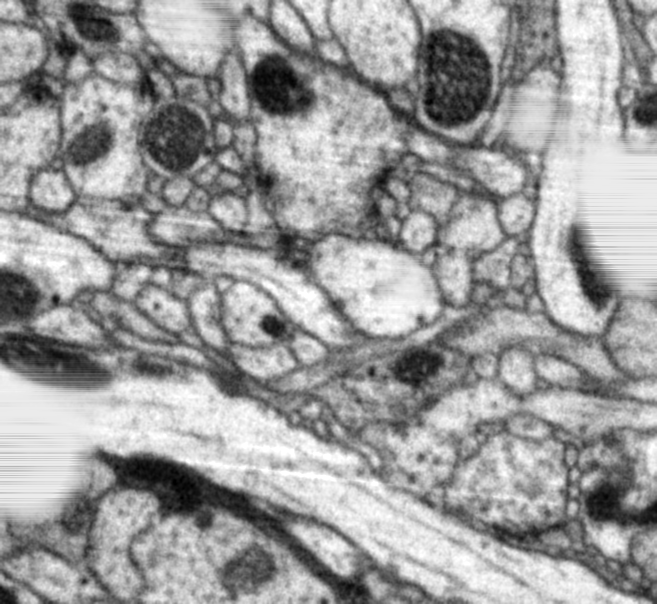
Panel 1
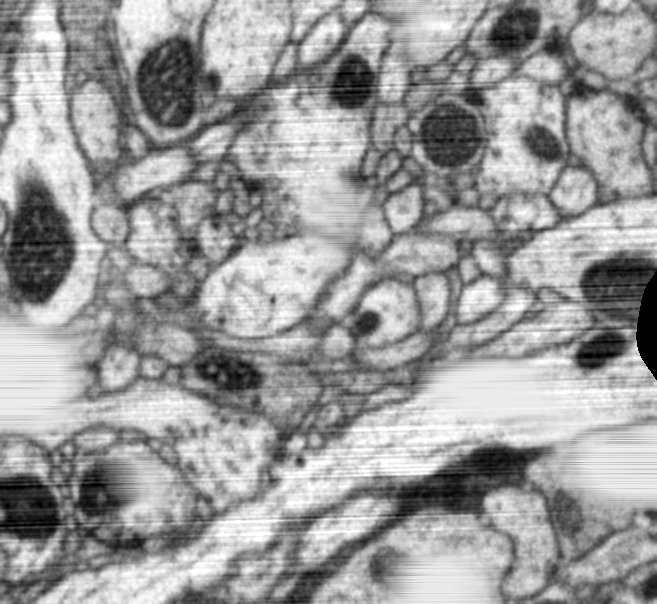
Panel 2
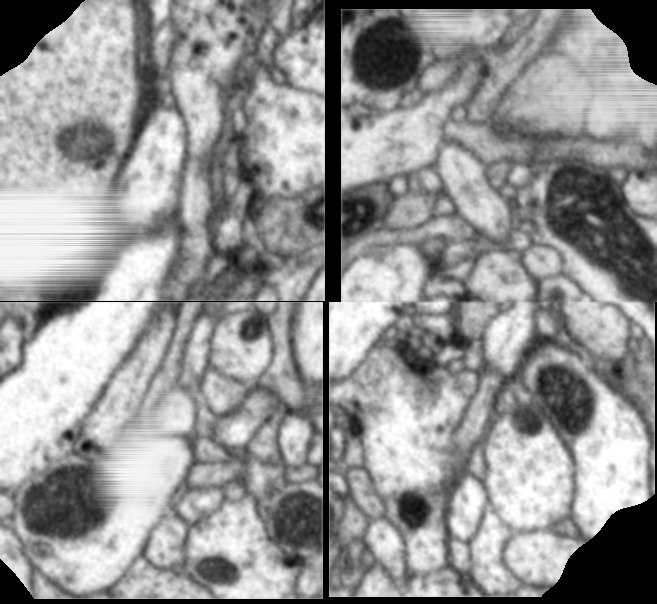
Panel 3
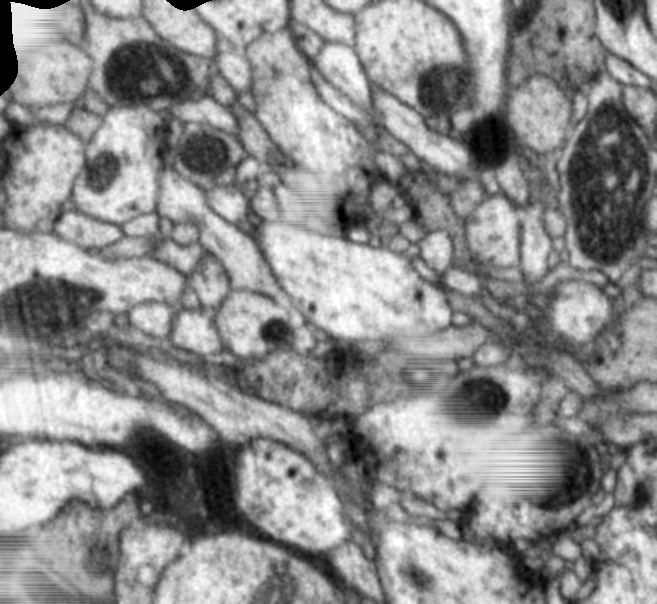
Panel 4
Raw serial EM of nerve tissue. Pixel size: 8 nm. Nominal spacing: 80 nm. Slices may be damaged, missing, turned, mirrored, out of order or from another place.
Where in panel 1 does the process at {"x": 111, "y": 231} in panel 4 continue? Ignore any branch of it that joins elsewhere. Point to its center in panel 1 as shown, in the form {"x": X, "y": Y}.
{"x": 49, "y": 191}

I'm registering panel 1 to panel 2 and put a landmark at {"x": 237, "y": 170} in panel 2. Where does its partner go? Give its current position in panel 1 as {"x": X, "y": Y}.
{"x": 387, "y": 166}

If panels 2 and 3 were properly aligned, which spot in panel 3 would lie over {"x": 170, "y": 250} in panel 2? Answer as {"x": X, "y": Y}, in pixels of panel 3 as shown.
{"x": 479, "y": 276}

